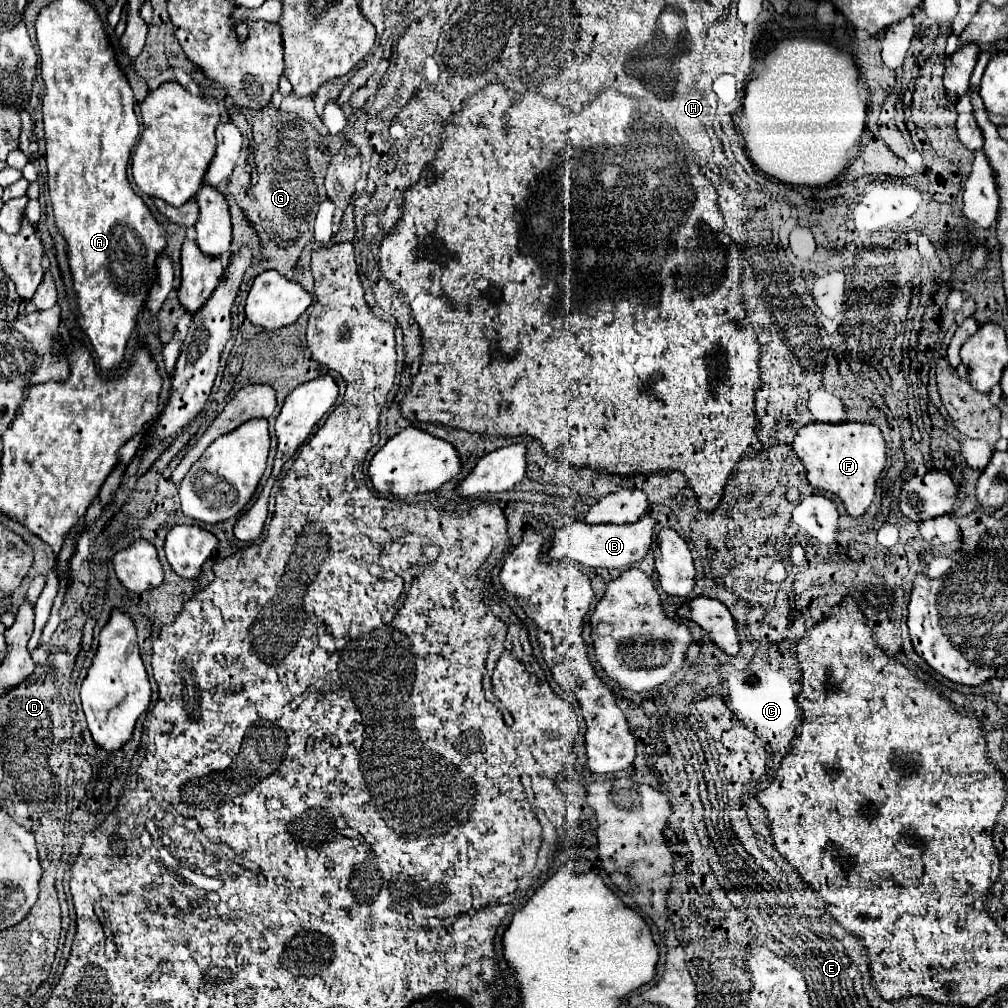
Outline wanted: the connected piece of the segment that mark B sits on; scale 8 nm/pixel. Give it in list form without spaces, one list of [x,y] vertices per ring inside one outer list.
[[[649,514],[643,516],[643,520],[637,520],[635,524],[627,524],[627,526],[617,526],[617,524],[591,526],[591,524],[575,520],[569,526],[559,528],[555,532],[555,538],[553,538],[553,544],[547,552],[547,556],[551,560],[561,560],[561,562],[565,562],[565,558],[569,558],[583,566],[625,568],[625,566],[631,566],[631,564],[643,560],[643,556],[649,550],[651,538],[653,538],[653,526],[655,526],[655,520]]]

